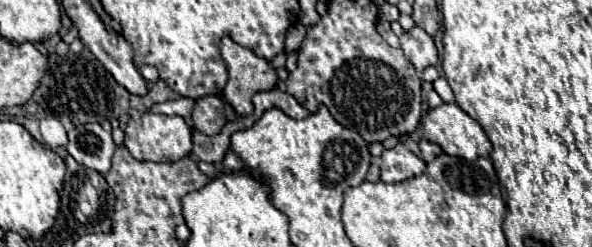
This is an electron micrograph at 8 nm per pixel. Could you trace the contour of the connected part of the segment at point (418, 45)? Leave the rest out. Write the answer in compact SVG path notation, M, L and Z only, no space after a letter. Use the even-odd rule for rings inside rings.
M415 25L411 31L405 31L399 37L399 41L401 41L403 53L419 73L431 65L437 65L439 57L437 57L437 47L433 43L433 37L427 35L421 27Z

